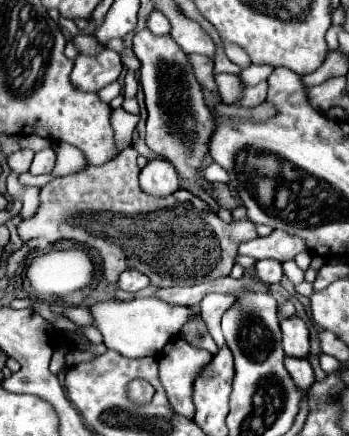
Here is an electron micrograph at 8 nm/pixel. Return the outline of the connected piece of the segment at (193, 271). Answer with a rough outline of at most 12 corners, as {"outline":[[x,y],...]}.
{"outline":[[133,146],[55,176],[21,240],[99,250],[111,284],[229,276],[251,220],[141,192]]}

